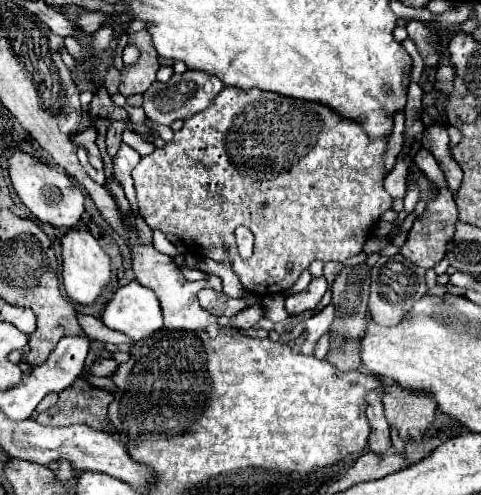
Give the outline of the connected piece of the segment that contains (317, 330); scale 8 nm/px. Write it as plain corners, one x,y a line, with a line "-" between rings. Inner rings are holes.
330,304
330,306
326,306
322,312
318,312
316,316
312,316
312,318
308,318
308,320
304,322
308,336
306,336
304,344
300,346
300,352
302,352
302,354
310,354
310,356
314,354
314,346
316,346
318,338
330,330
332,316
334,316
334,308
332,308
332,304

